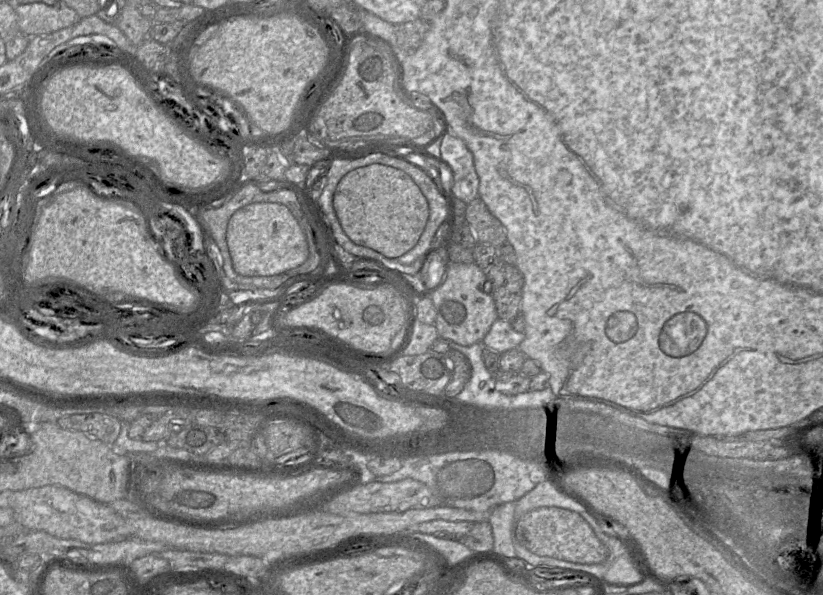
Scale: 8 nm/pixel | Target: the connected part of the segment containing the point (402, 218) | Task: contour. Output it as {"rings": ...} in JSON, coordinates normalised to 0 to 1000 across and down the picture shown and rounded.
{"rings":[[[461,274],[433,282],[418,294],[408,314],[405,348],[417,388],[430,410],[456,418],[471,434],[486,432],[503,417],[521,365],[520,339],[501,299],[486,284]]]}

